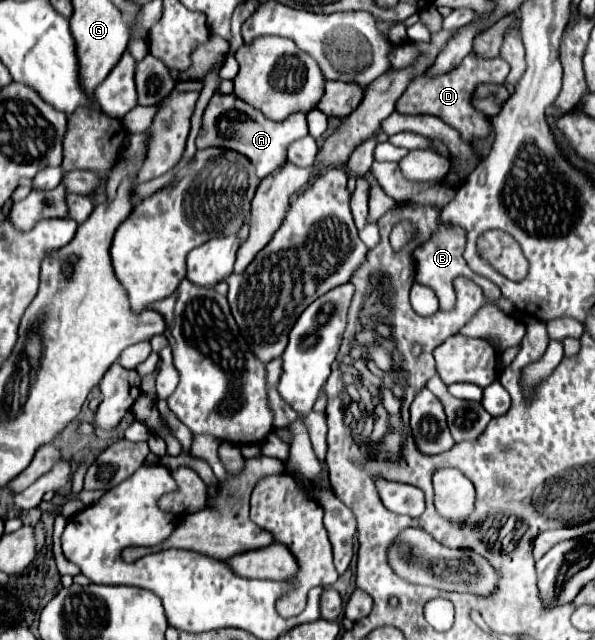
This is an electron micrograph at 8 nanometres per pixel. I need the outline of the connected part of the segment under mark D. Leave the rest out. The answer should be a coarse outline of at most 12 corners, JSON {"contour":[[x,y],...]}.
{"contour":[[467,56],[443,76],[421,72],[401,114],[431,114],[465,142],[491,134],[473,108],[479,84],[503,84],[509,64]]}

